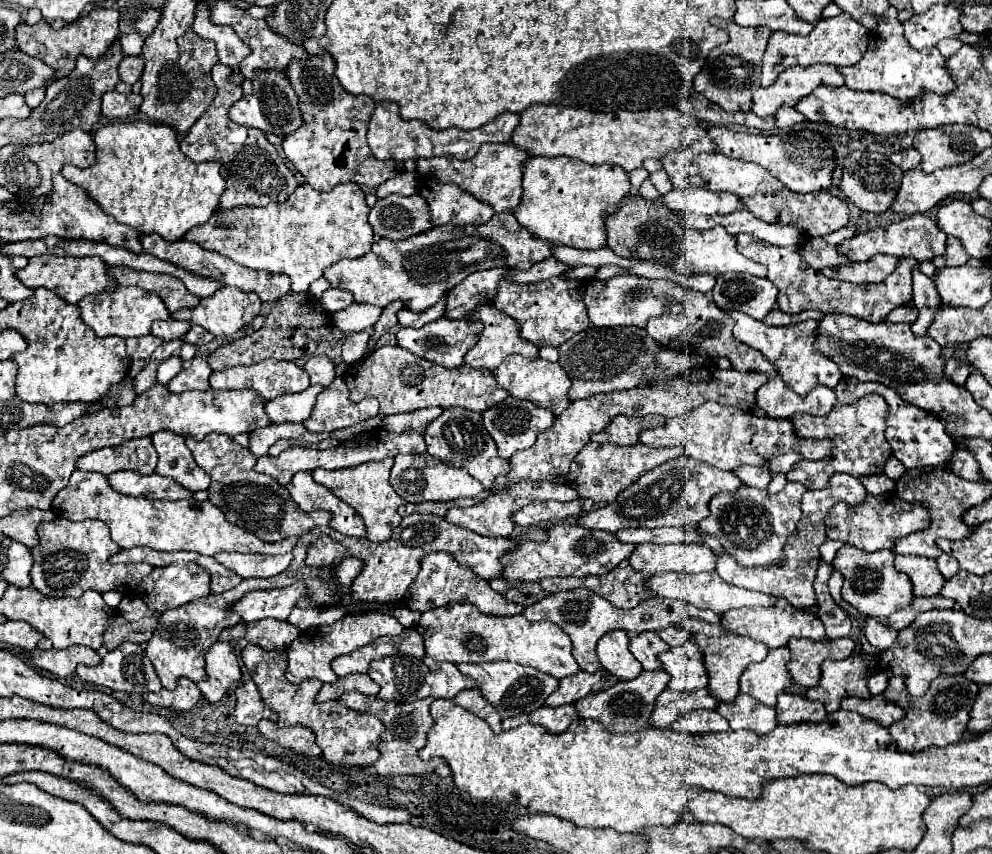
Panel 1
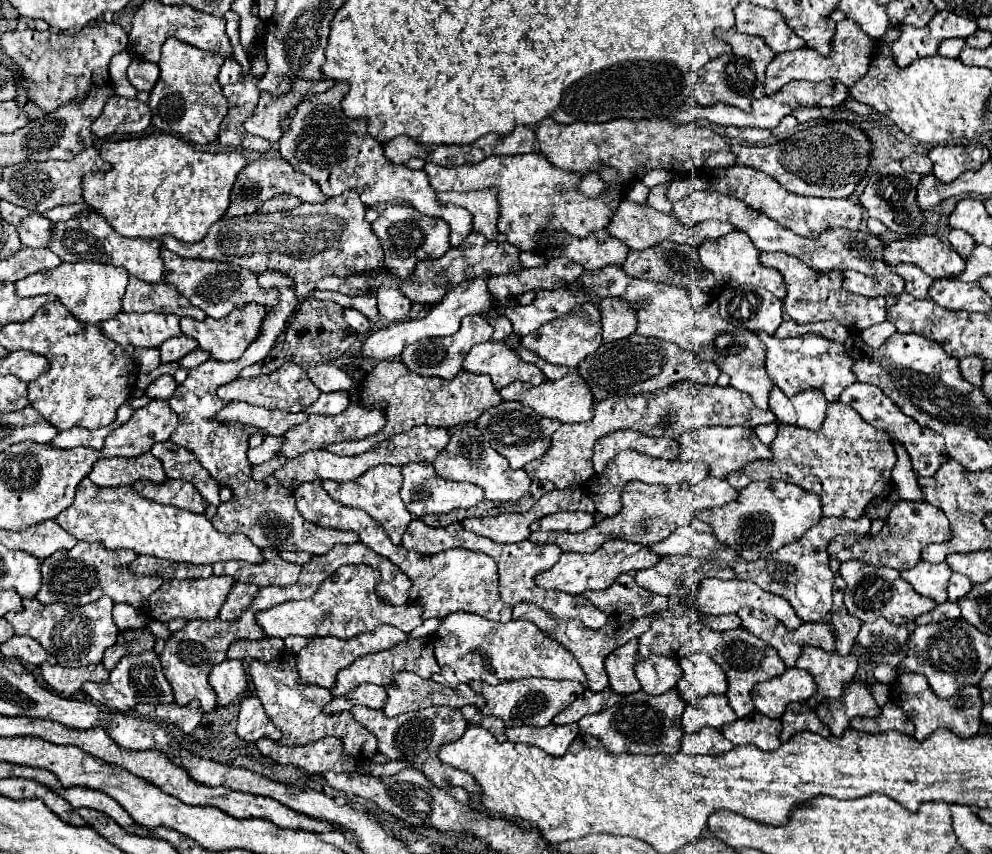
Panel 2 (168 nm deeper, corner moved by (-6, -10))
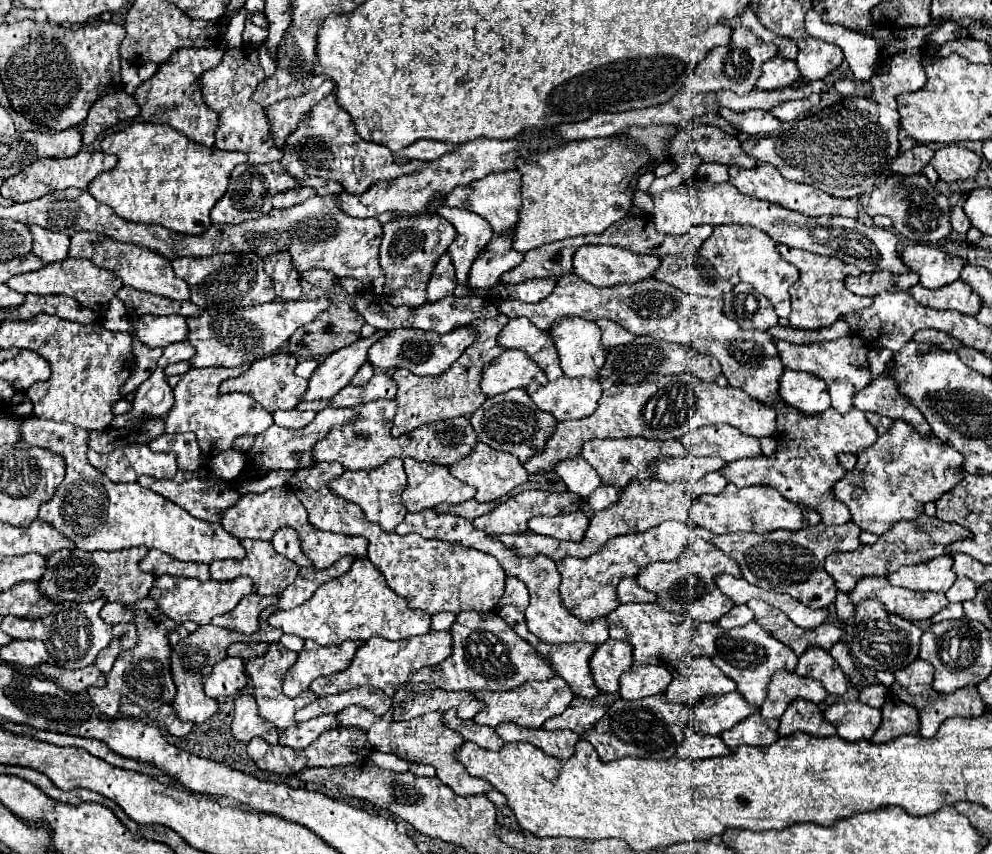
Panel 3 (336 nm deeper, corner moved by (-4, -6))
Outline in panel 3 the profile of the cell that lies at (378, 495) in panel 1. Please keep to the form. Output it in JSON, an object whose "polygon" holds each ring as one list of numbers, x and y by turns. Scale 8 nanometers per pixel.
{"polygon":[[389,459,383,467,377,467,371,471,345,471,339,479,333,479,329,483,329,489,335,495,359,505,369,521,379,523,385,531,395,531,395,527,403,521,407,513,407,509,401,503,401,493,405,485,407,485,407,475,403,471,403,461]]}

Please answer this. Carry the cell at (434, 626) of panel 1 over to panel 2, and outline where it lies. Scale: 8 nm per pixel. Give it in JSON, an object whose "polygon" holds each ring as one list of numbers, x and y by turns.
{"polygon":[[451,613,441,619,439,629,433,635,435,639,435,659,441,667,441,673,431,677,435,683,445,687,455,687,459,683,469,683,479,679,489,685,497,685,505,679,523,679,523,677,547,677,547,679,569,679,577,683,585,683,583,669,559,645,551,641,547,633,535,629,529,621,509,621,495,623,487,621,481,615,473,613]]}

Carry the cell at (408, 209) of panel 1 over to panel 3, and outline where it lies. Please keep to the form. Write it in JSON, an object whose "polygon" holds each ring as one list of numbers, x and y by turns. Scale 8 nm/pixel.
{"polygon":[[421,213,399,217,391,223,383,225,385,237,381,243,381,269,385,273,385,289,383,297,391,305,407,305,407,307,421,307,427,303,427,281,431,279,433,267,437,259,447,251,447,247,455,239,455,227,443,219,441,215]]}

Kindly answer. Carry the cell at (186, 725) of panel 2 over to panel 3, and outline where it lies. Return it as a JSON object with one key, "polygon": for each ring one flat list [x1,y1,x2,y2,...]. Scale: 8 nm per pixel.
{"polygon":[[169,715,169,717,165,717,165,727,167,727,169,735,185,737,185,735,191,731,193,723,189,723,189,721,181,721,181,719,177,719,175,715]]}

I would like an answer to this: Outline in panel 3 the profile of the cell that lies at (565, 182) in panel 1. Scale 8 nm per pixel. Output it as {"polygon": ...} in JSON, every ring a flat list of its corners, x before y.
{"polygon":[[583,245,575,253,575,275,595,287,613,287,621,283,637,283,643,279,653,277,657,271,659,257,653,255,637,255,633,251,609,245]]}

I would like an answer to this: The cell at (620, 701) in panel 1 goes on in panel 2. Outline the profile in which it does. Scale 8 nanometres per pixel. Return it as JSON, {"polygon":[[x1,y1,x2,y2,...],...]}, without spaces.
{"polygon":[[671,689,661,695,649,695,637,691,635,695,625,695,617,705,605,709,597,715,587,715,579,721,579,729,603,741,611,753,677,753,681,749,681,713,685,709,683,697,677,689]]}

